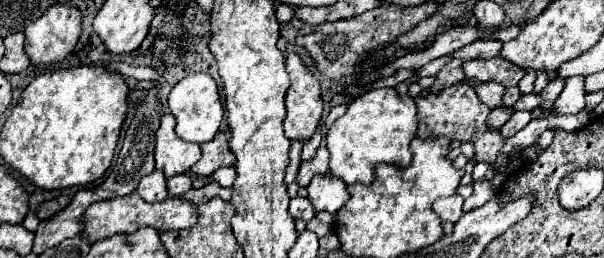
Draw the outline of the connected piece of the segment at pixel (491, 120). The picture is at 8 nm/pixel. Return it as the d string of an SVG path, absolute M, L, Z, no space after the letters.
M497 106L497 108L493 108L493 112L491 112L489 118L487 118L489 128L493 128L493 130L501 128L501 126L511 118L511 114L513 114L513 110L507 108L507 106Z

